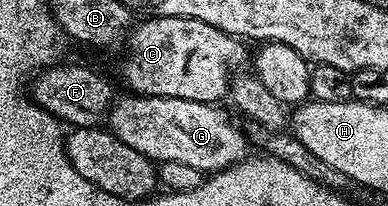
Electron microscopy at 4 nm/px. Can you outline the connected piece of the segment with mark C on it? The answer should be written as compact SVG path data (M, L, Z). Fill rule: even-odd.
M152 16L144 18L140 25L137 23L135 27L127 33L126 49L128 48L128 57L124 60L124 80L129 84L131 91L138 96L165 96L166 98L186 98L190 102L202 102L203 104L216 104L220 99L227 97L230 92L230 85L233 76L245 67L244 64L244 47L246 47L243 39L226 34L222 30L218 30L214 26L210 26L206 22L198 22L198 18L178 18L177 16Z

